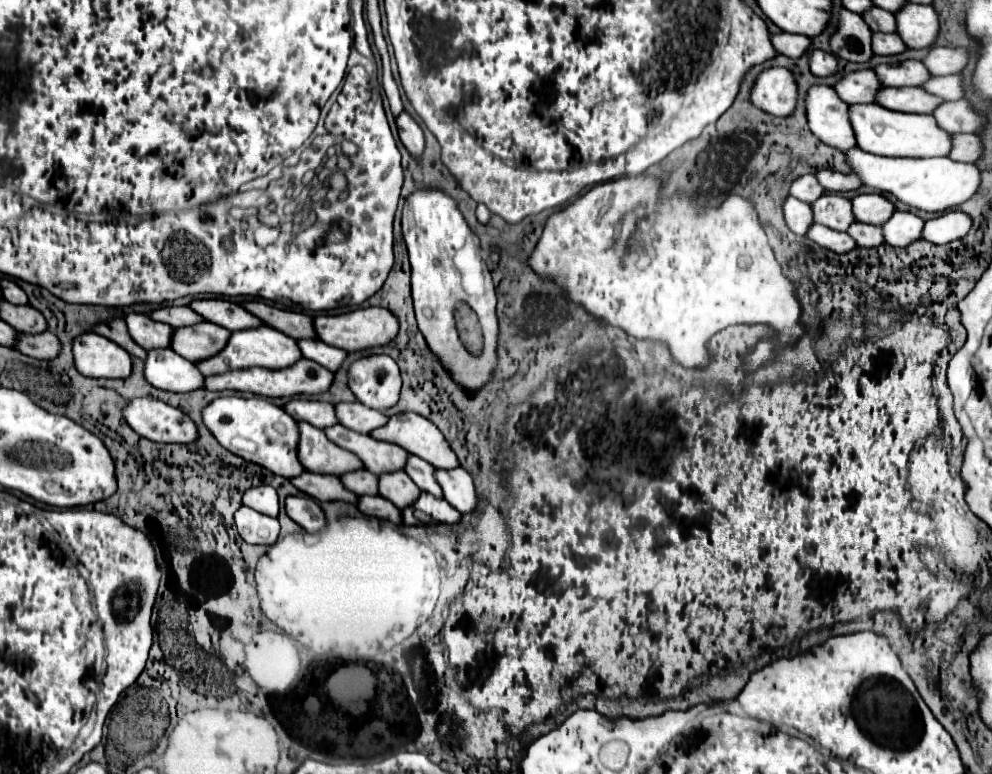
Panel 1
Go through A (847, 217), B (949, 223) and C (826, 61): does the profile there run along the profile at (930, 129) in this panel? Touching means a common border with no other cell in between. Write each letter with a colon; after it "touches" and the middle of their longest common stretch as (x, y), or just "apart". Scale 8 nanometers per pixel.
A: apart
B: apart
C: apart

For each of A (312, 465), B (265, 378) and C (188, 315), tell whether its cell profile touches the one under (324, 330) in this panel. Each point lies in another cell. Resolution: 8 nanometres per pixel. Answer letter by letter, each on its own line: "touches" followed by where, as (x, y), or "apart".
A: apart
B: apart
C: apart

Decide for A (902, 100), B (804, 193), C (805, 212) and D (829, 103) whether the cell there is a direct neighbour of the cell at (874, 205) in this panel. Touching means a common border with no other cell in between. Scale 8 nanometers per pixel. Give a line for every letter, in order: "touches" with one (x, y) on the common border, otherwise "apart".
A: apart
B: apart
C: apart
D: apart

